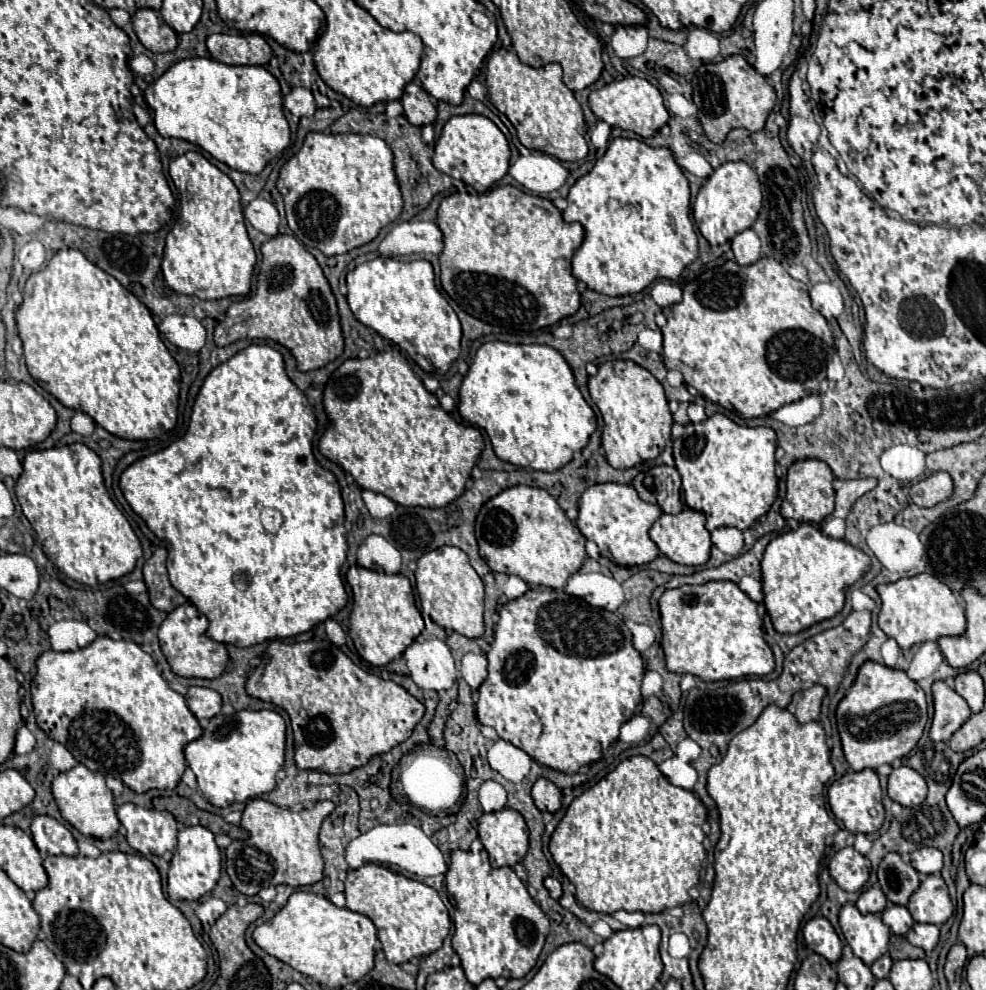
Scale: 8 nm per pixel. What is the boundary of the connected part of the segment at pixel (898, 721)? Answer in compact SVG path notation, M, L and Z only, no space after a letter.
M866 661L866 665L860 667L854 685L840 701L836 719L848 765L854 771L876 771L880 765L892 765L894 761L904 759L916 747L928 723L928 703L920 685L904 671Z

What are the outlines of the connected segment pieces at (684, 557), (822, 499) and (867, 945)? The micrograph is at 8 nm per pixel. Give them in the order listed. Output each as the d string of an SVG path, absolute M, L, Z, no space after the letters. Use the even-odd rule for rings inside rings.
M682 509L676 515L662 515L650 529L658 549L680 565L704 565L710 559L710 533L704 527L706 517L694 509Z
M814 459L796 461L788 469L786 499L784 499L782 507L780 507L780 515L784 519L794 519L798 523L804 523L804 521L820 523L820 521L824 521L834 511L832 481L834 481L834 475L832 475L830 467L824 461L814 461Z
M844 905L840 929L852 953L866 965L872 965L878 957L888 953L890 929L886 929L880 915L862 915L854 905Z

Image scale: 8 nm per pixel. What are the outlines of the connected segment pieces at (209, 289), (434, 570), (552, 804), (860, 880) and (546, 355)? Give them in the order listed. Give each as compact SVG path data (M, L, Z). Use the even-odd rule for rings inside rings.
M188 151L170 163L170 177L180 197L180 217L166 237L162 273L170 289L198 299L248 295L256 253L246 231L240 193L232 179L204 155Z
M444 545L422 555L416 569L416 589L421 611L430 615L434 623L470 639L484 635L484 585L462 549Z
M538 779L534 783L532 799L540 811L556 813L562 807L562 791L548 779Z
M854 847L840 849L832 857L828 869L832 879L844 891L860 891L870 877L870 861L864 855L860 855Z
M504 341L484 343L460 385L458 411L462 419L482 427L488 433L494 453L502 461L538 471L558 471L574 457L576 451L588 445L590 435L598 427L592 407L586 403L574 381L572 367L560 351L548 345L512 345Z

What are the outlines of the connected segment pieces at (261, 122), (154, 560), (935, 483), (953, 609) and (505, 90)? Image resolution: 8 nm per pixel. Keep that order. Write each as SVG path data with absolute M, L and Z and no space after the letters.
M182 59L144 91L162 137L178 137L200 145L218 161L242 173L260 173L290 143L282 91L264 67L232 67L216 59Z
M158 547L154 551L154 555L144 565L144 581L150 593L150 603L160 611L174 611L178 605L184 605L188 599L180 591L176 591L168 581L166 557L168 551L164 547Z
M938 471L910 487L910 499L922 509L934 507L940 501L950 499L952 493L954 493L954 481L944 471Z
M922 573L916 577L898 579L896 583L878 585L878 593L882 599L878 625L888 637L896 639L902 649L910 649L912 645L924 641L938 641L944 635L964 635L966 631L966 617L958 597L936 577Z
M496 49L486 61L486 89L490 103L510 119L526 149L548 153L560 161L580 161L588 155L582 107L564 85L558 63L534 69L524 65L514 51Z

